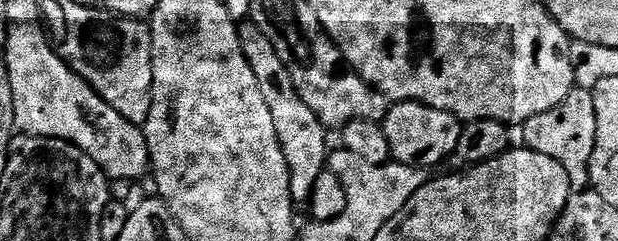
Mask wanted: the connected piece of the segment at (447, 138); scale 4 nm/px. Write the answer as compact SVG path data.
M417 101L395 102L382 120L391 158L401 165L429 168L454 153L463 124L453 113L440 111Z

